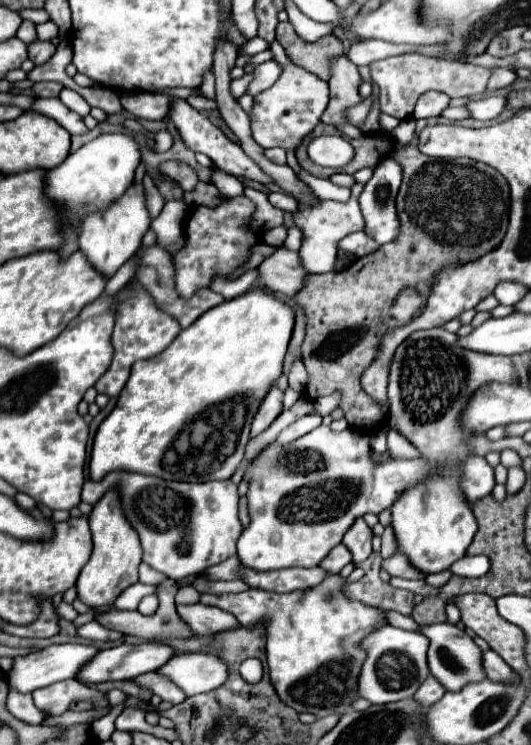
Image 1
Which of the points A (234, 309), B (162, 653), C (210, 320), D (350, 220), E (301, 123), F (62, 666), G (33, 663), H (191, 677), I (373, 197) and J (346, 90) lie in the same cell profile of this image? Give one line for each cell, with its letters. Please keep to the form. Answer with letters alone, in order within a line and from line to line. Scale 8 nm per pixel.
A C
B
D
E
F G
H
I
J

